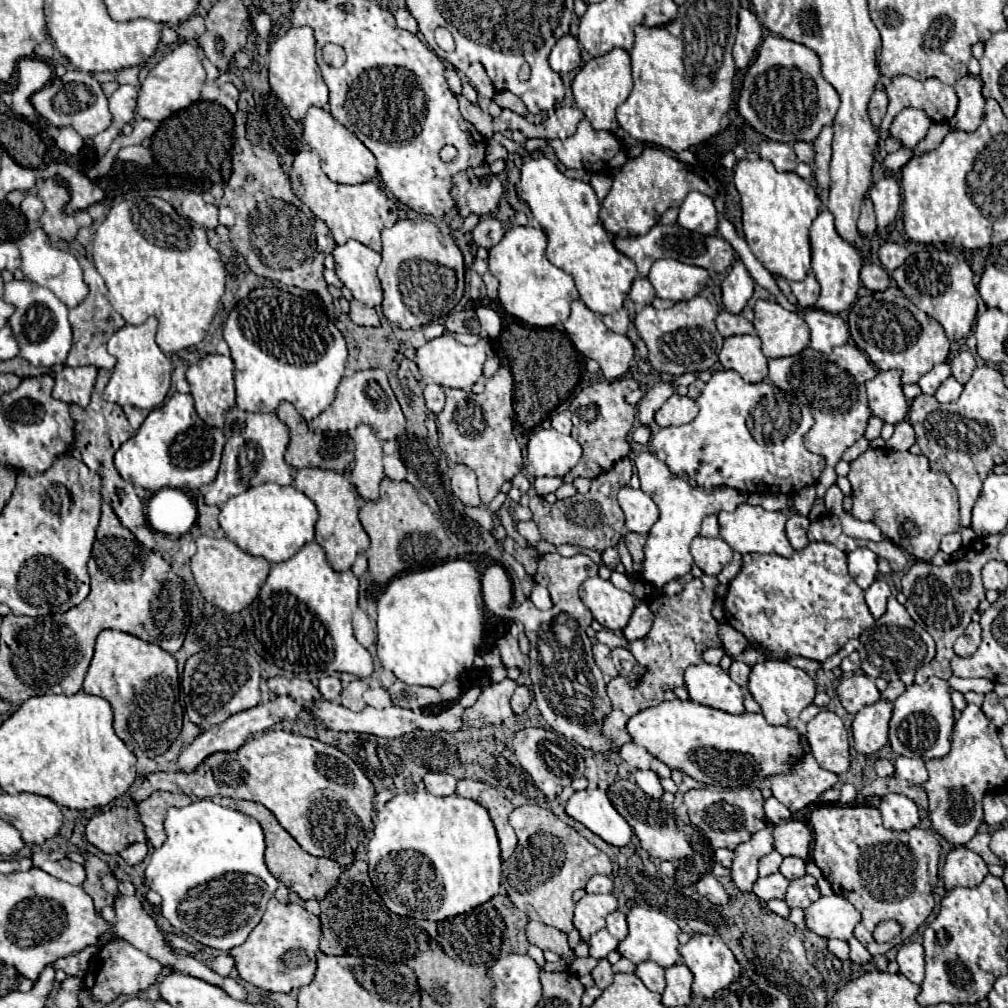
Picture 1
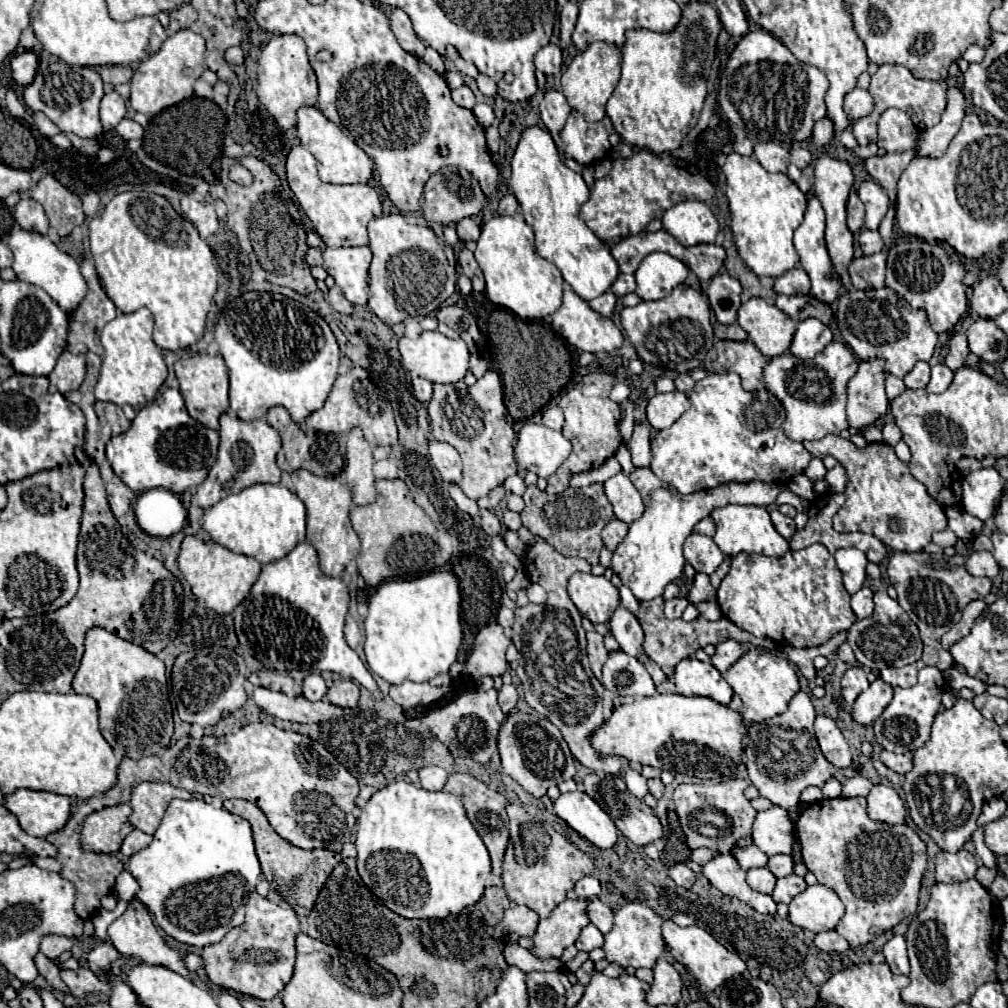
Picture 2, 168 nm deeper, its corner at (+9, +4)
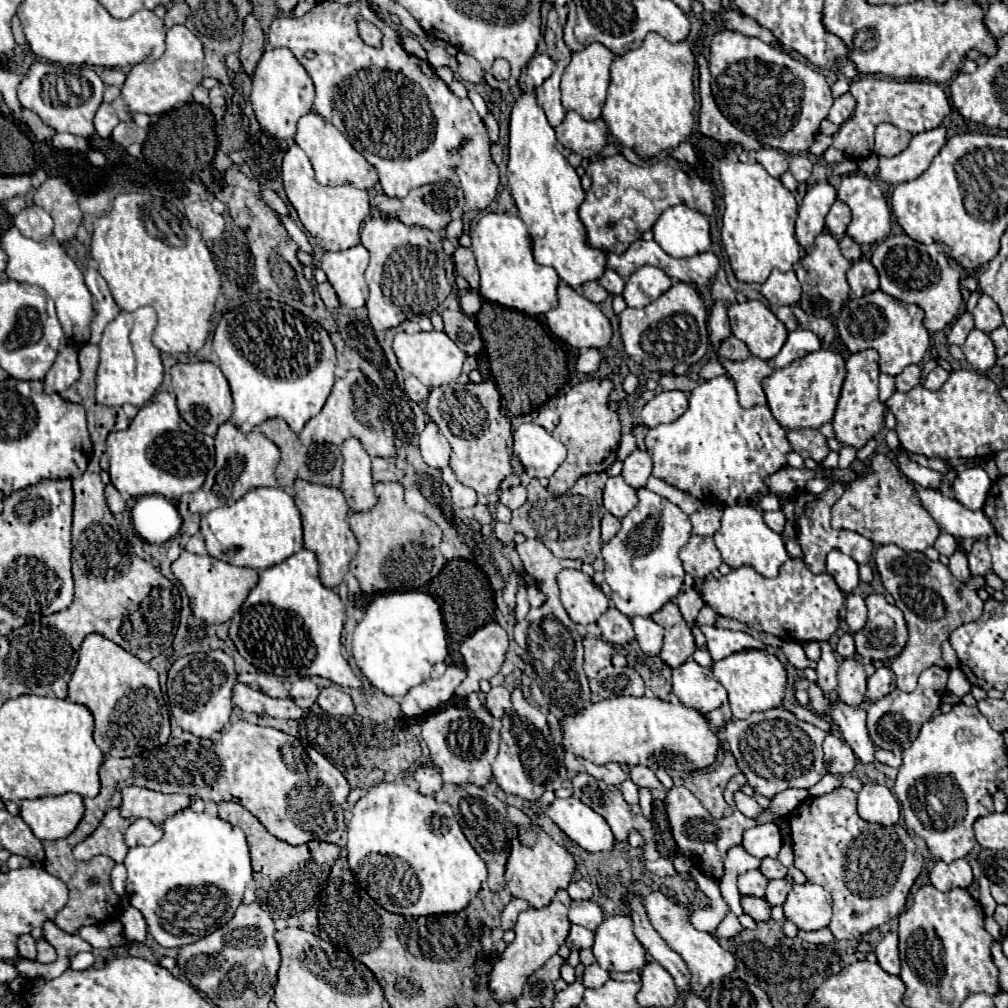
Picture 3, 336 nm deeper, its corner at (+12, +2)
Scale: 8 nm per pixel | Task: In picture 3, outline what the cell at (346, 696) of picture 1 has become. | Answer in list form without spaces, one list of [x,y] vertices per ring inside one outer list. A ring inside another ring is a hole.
[[[339,687],[321,689],[317,703],[323,711],[327,711],[331,715],[353,715],[355,713],[355,705],[353,705],[351,695]]]

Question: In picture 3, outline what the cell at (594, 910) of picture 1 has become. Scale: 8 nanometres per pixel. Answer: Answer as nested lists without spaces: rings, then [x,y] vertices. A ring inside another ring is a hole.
[[[553,901],[551,905],[543,907],[543,909],[527,909],[519,915],[517,925],[515,925],[515,941],[511,945],[507,945],[507,949],[495,959],[493,963],[493,977],[491,977],[491,995],[499,1001],[515,1001],[521,995],[521,989],[525,985],[525,981],[529,979],[529,975],[533,975],[539,967],[543,967],[543,963],[557,953],[557,949],[565,943],[567,935],[569,935],[569,927],[571,921],[567,917],[567,907],[561,901]]]

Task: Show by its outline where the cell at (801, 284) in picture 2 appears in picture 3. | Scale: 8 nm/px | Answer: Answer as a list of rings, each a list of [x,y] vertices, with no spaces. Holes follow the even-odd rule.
[[[771,271],[769,279],[761,285],[761,295],[773,305],[791,305],[801,299],[801,285],[795,271]]]

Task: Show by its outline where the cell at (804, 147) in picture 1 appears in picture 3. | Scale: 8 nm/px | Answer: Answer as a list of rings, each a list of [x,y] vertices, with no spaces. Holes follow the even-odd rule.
[[[803,153],[803,155],[793,155],[789,159],[789,171],[793,173],[793,177],[803,185],[805,179],[811,175],[811,169],[813,169],[813,163],[811,159]]]

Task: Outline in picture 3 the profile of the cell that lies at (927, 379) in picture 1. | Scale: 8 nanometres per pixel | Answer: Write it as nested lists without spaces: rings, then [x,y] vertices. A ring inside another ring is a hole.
[[[907,365],[903,369],[903,373],[899,373],[897,377],[897,391],[911,391],[913,387],[921,385],[921,369],[917,365]]]

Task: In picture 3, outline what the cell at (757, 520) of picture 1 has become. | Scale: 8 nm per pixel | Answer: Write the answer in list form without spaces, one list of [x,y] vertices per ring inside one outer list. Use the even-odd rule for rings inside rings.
[[[753,505],[725,507],[721,527],[713,539],[715,539],[715,545],[717,545],[723,561],[729,567],[735,569],[735,567],[741,567],[743,563],[747,563],[747,565],[755,567],[763,577],[775,577],[779,567],[789,559],[789,555],[785,551],[783,537],[765,525],[761,511],[755,509]]]

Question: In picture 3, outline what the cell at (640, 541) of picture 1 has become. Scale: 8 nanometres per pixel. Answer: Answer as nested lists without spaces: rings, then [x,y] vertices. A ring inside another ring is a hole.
[[[605,513],[603,519],[601,519],[601,537],[603,541],[609,541],[615,537],[615,533],[619,531],[621,527],[621,521],[617,517],[613,517],[611,513]]]

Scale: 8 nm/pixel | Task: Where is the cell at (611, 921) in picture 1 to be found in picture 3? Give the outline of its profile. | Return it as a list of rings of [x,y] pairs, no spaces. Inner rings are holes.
[[[571,901],[569,905],[569,921],[581,927],[587,927],[589,931],[595,931],[603,923],[605,915],[601,907],[593,901]]]

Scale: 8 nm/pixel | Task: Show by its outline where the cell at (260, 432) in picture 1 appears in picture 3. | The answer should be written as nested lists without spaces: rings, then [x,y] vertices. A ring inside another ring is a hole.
[[[233,423],[219,425],[215,435],[215,475],[209,489],[195,491],[189,501],[191,513],[207,513],[221,505],[231,505],[247,491],[255,487],[275,487],[275,467],[279,463],[279,449],[277,445],[267,439],[261,431],[241,433]]]

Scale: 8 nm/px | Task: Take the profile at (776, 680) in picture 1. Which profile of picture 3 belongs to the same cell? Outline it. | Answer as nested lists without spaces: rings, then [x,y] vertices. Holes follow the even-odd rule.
[[[749,649],[733,653],[713,665],[713,677],[727,689],[729,705],[735,719],[747,719],[753,713],[779,707],[787,691],[785,665],[765,649]]]

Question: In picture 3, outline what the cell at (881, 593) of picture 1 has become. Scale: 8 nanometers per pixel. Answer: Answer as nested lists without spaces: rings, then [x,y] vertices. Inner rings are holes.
[[[851,593],[847,595],[847,601],[845,601],[845,621],[849,625],[849,629],[855,633],[859,631],[865,621],[867,621],[867,605],[865,605],[865,599],[857,593]]]

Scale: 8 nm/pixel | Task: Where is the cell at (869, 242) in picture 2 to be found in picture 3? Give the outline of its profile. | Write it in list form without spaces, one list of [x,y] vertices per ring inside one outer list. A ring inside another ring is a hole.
[[[845,235],[841,241],[839,241],[839,245],[841,245],[841,251],[843,251],[843,255],[849,259],[849,261],[857,261],[857,259],[861,259],[865,253],[869,253],[869,245],[867,247],[863,247],[863,245],[859,245],[859,243],[855,243],[849,235]]]

